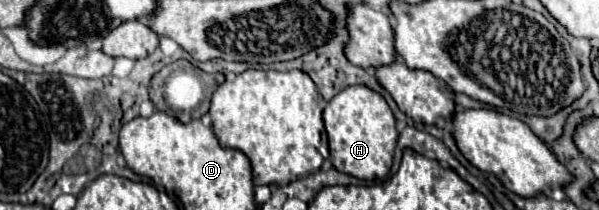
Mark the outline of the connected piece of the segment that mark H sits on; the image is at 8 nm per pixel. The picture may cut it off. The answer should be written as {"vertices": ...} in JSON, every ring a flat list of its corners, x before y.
{"vertices":[[349,86,341,90,327,102,323,122,329,138,329,158,339,172,366,181,382,180,389,174,399,134,395,128,395,116,379,92,367,86]]}

